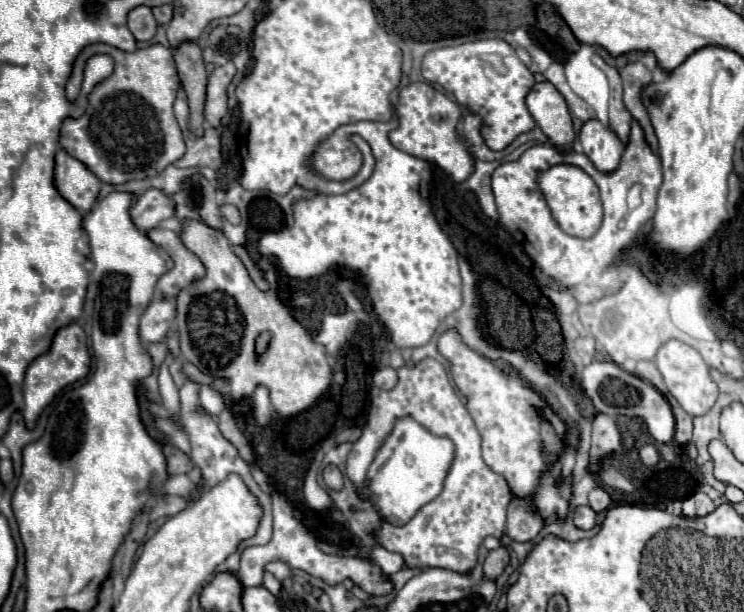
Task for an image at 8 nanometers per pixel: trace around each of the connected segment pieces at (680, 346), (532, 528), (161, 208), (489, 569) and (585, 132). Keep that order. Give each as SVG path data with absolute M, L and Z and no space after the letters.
M669 340L657 350L655 364L657 364L657 368L665 380L665 386L669 388L673 398L681 404L681 408L691 418L703 416L715 404L719 388L709 374L709 366L705 364L705 360L701 358L701 354L695 348L691 348L689 344L681 342L681 340Z
M513 498L507 512L507 536L515 542L531 542L543 528L545 518L539 512L527 512L523 498Z
M147 190L137 198L135 206L131 208L131 216L137 228L147 232L157 228L163 220L175 216L175 206L171 196L167 196L163 190Z
M501 546L497 550L491 550L483 562L483 574L487 580L495 580L503 570L505 566L509 564L509 552Z
M589 120L583 124L579 142L583 146L585 156L595 164L599 172L615 172L619 168L623 144L615 136L615 132L603 128L599 120Z

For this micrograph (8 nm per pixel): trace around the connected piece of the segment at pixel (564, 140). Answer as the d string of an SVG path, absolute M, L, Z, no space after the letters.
M539 82L533 86L533 90L527 94L527 108L541 128L541 132L551 140L551 144L567 154L573 150L573 122L571 114L567 110L565 98L555 90L549 82Z

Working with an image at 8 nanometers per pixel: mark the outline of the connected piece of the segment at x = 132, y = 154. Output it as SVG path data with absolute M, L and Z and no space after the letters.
M91 44L75 60L73 74L67 82L67 98L71 102L77 98L81 88L83 68L95 54L111 54L115 60L115 72L95 86L89 96L85 116L79 120L65 120L59 136L61 148L83 162L101 182L113 186L159 174L185 152L183 136L173 116L175 88L181 84L173 52L161 44L153 44L131 54L107 44Z

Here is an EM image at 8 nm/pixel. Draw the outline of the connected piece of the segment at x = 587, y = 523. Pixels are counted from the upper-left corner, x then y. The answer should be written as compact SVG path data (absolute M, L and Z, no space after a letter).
M577 506L573 510L573 524L581 530L591 530L595 526L595 512L591 506Z

